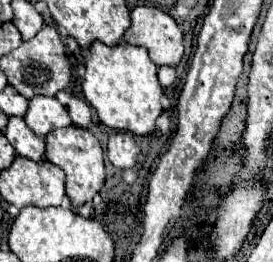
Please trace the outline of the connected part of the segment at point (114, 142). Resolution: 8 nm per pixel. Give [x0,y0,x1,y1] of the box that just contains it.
[107,132,139,170]

